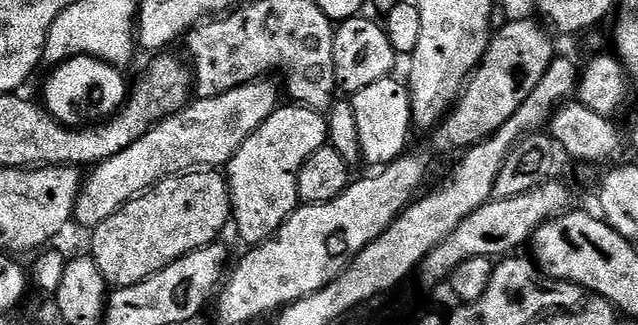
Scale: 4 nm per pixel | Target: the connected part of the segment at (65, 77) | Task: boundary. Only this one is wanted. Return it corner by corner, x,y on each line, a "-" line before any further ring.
69,57
50,70
43,85
42,104
62,125
90,127
115,116
129,96
129,81
116,66
97,57

